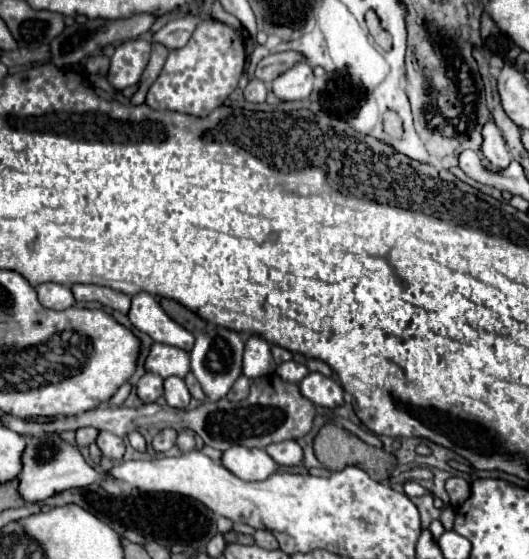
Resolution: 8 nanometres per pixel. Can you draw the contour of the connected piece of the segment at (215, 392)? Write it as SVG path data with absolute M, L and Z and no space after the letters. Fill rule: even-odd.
M211 328L203 334L197 336L195 340L195 346L191 350L191 372L195 374L195 378L199 380L203 392L207 394L207 400L209 402L215 402L219 398L223 398L233 382L241 376L241 360L243 360L243 340L237 332L233 330L227 330L227 328Z

